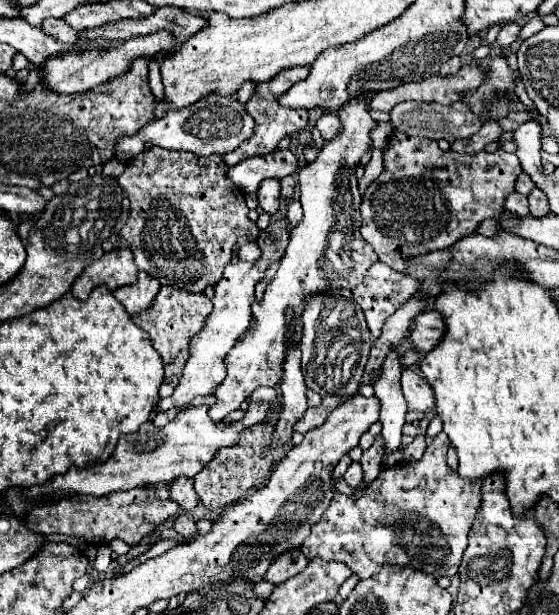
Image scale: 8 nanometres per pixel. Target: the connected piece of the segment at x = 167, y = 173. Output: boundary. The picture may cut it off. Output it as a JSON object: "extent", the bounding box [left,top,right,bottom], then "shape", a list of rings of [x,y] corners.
{"extent":[118,146,260,292],"shape":[[[158,146],[142,150],[136,158],[132,158],[132,160],[126,162],[126,170],[118,178],[118,182],[124,188],[124,192],[128,194],[132,206],[130,206],[130,218],[128,218],[128,222],[122,228],[122,236],[128,242],[128,248],[132,250],[134,262],[136,262],[136,266],[140,270],[146,270],[148,274],[152,274],[152,278],[156,278],[160,284],[176,286],[176,288],[182,288],[182,290],[188,290],[188,292],[204,292],[206,286],[216,284],[220,280],[220,274],[222,274],[224,266],[230,264],[230,260],[232,260],[232,248],[234,248],[236,240],[240,236],[252,236],[252,238],[256,238],[260,234],[258,226],[248,218],[248,206],[246,206],[245,194],[236,188],[236,186],[232,186],[232,182],[228,180],[226,172],[228,172],[228,166],[226,166],[226,162],[222,160],[220,154],[214,154],[214,156],[208,156],[208,158],[200,158],[200,156],[192,154],[192,152],[182,152],[182,150],[172,152],[172,150],[164,150],[164,148],[158,148]]]}

